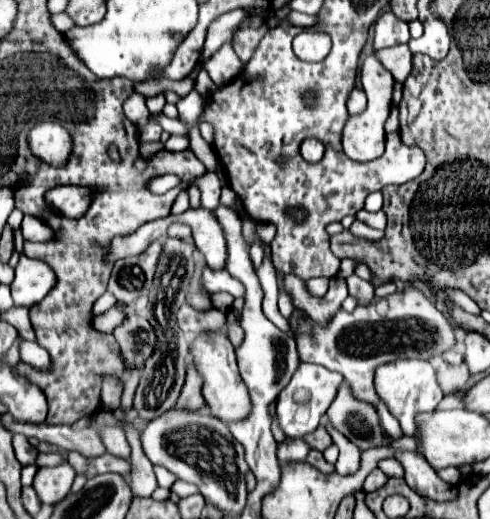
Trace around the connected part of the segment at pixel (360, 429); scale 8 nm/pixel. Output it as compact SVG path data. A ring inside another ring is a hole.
M342 383L326 417L334 429L348 437L360 451L372 447L388 447L392 437L384 431L374 405L364 403L352 395L350 385Z

